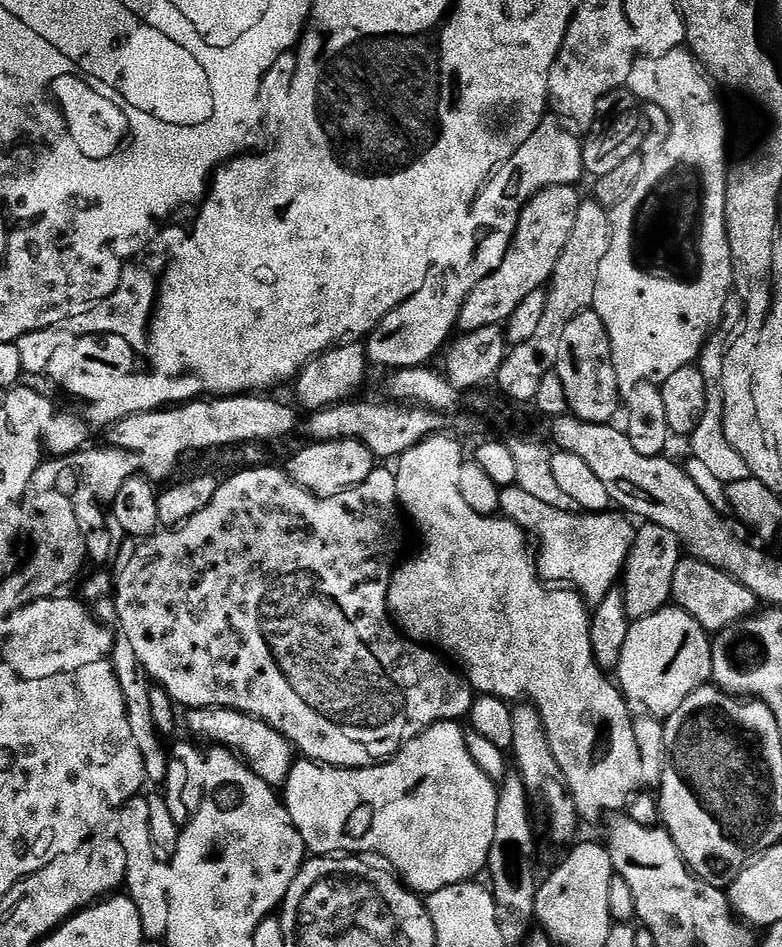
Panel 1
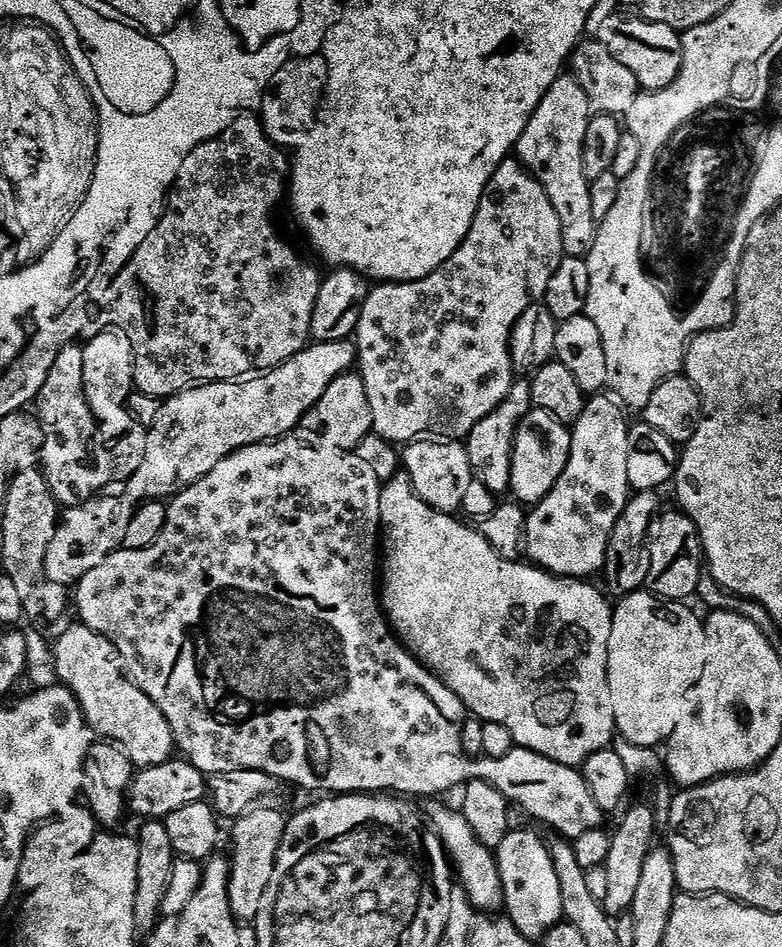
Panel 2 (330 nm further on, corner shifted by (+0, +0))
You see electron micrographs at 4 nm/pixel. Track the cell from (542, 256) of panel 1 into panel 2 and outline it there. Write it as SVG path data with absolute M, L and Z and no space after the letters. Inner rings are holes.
M509 158L502 160L498 166L498 170L494 170L494 174L490 178L490 182L484 185L484 193L480 199L480 204L476 208L474 214L474 222L470 226L470 230L466 234L466 238L462 242L462 246L458 246L458 250L454 250L452 257L442 265L438 270L434 270L426 278L421 280L410 280L407 282L380 282L369 291L366 302L362 306L362 318L358 322L356 331L354 333L355 343L358 345L358 374L364 379L366 386L366 398L370 398L370 414L372 415L372 431L381 441L391 442L396 446L404 446L409 442L415 442L421 438L427 437L431 434L436 438L467 438L474 430L474 426L478 426L478 422L482 422L482 418L486 418L496 407L504 401L506 394L511 390L514 383L514 365L512 363L512 351L510 350L510 342L512 341L512 331L518 322L518 318L522 318L522 314L531 304L543 301L546 294L546 286L550 286L550 278L554 278L554 270L558 270L560 261L563 260L564 255L564 235L562 234L562 222L558 222L558 210L554 210L554 206L550 202L550 198L546 194L546 190L539 184L532 176L532 173L520 163L519 159Z

